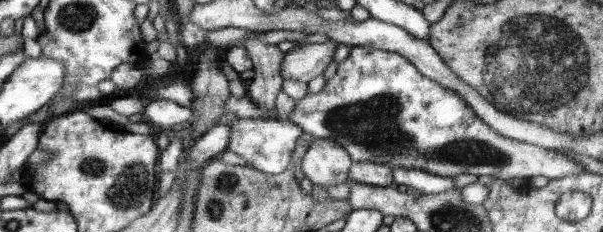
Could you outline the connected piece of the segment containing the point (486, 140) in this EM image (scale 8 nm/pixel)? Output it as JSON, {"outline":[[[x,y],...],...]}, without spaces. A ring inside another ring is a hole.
{"outline":[[[351,46],[348,57],[337,65],[334,77],[326,82],[322,91],[308,94],[304,99],[298,99],[294,111],[284,120],[299,124],[304,132],[312,133],[314,138],[330,139],[343,145],[344,149],[347,149],[348,153],[350,153],[351,159],[355,162],[383,164],[392,168],[392,170],[394,170],[394,168],[404,167],[426,171],[433,175],[440,175],[440,177],[450,178],[454,178],[461,174],[471,174],[476,176],[490,175],[490,177],[494,177],[498,180],[502,179],[507,182],[518,178],[529,180],[532,177],[548,177],[548,180],[552,181],[552,179],[562,179],[562,177],[566,177],[566,175],[574,175],[574,173],[586,171],[582,168],[580,162],[570,160],[570,158],[564,153],[559,153],[556,150],[548,151],[542,147],[522,143],[516,141],[516,139],[510,139],[510,137],[500,135],[500,133],[494,131],[494,129],[492,129],[483,119],[480,119],[480,116],[476,115],[476,112],[466,103],[466,101],[464,101],[464,99],[462,99],[462,97],[460,97],[460,95],[458,95],[458,93],[440,85],[440,83],[430,79],[428,76],[425,76],[423,72],[421,72],[407,57],[400,55],[399,52],[381,50],[380,48],[370,46]]]}

